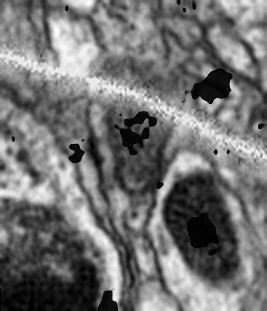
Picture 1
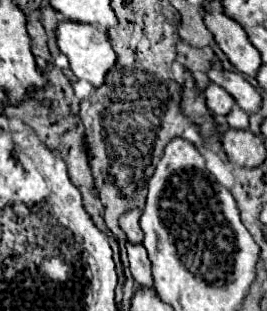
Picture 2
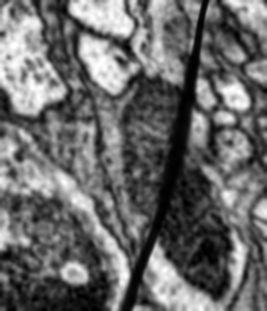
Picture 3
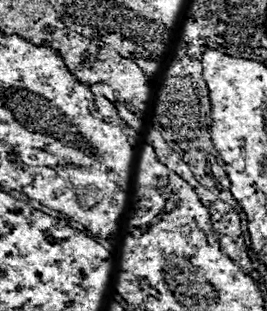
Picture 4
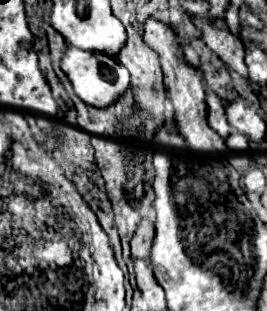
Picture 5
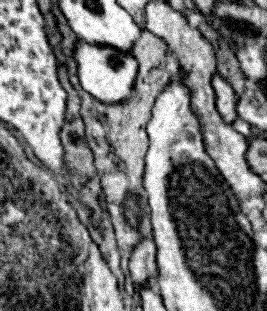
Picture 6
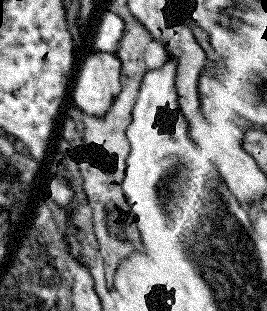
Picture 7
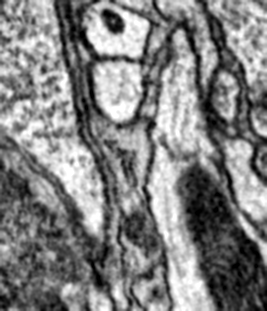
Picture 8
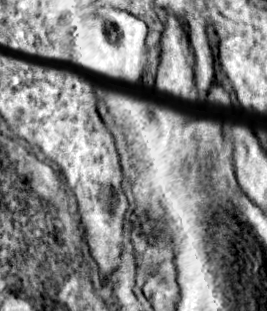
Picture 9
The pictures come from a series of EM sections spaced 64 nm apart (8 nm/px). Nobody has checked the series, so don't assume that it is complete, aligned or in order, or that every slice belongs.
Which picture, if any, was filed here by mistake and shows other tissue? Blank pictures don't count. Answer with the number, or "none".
4

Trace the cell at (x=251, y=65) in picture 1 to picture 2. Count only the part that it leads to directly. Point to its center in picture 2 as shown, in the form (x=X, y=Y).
(x=230, y=35)

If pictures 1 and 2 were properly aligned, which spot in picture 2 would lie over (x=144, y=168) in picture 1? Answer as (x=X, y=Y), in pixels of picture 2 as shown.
(x=136, y=165)

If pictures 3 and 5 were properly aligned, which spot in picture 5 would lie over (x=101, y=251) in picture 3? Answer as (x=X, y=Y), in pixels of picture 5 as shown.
(x=85, y=234)

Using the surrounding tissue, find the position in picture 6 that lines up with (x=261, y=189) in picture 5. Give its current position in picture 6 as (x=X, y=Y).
(x=257, y=205)

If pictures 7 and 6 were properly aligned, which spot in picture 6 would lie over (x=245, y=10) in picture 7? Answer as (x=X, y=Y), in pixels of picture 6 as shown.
(x=258, y=8)

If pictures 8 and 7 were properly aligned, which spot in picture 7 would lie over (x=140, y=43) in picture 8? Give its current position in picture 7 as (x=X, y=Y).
(x=117, y=41)

